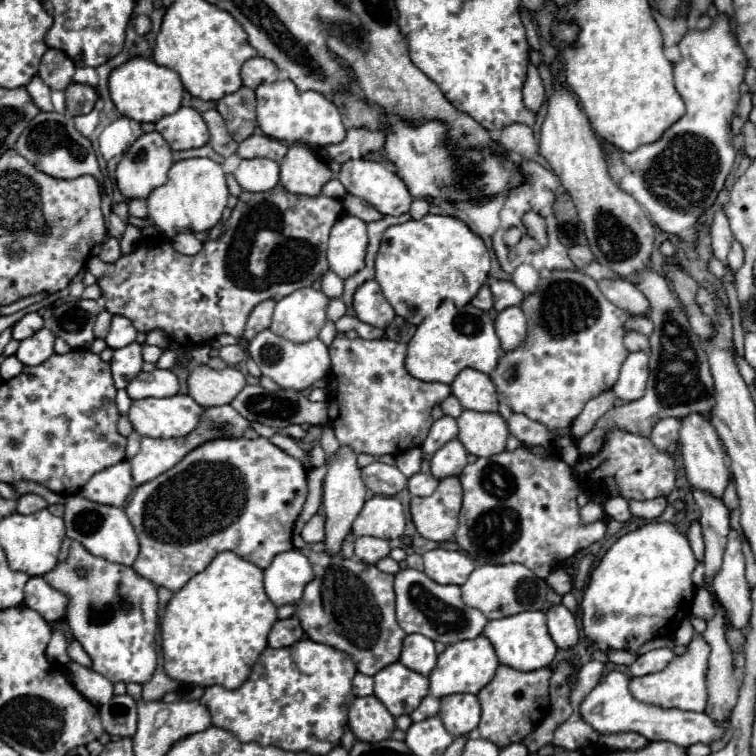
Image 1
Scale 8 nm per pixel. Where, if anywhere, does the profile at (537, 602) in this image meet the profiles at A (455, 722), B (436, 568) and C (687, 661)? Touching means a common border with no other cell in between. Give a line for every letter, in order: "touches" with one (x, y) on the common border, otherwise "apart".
A: apart
B: touches (469, 575)
C: apart

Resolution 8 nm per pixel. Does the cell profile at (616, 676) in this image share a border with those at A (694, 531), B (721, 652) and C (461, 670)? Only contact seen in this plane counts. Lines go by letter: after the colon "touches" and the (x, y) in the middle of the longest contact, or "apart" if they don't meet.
A: apart
B: touches (712, 719)
C: apart

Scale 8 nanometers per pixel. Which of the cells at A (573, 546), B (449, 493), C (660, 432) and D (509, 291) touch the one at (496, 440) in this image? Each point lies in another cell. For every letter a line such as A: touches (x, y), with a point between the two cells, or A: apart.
A: touches (492, 455)
B: apart
C: apart
D: apart

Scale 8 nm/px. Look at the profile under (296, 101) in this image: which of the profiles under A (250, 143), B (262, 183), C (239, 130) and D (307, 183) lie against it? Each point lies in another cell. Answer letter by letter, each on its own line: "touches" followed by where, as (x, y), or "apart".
A: touches (274, 138)
B: apart
C: touches (256, 110)
D: touches (305, 143)

